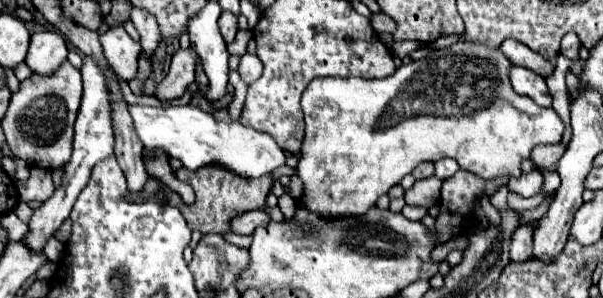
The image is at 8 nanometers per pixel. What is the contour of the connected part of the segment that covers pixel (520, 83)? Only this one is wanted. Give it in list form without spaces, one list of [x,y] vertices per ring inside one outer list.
[[[511,67],[509,71],[511,85],[515,93],[531,97],[539,107],[551,107],[551,95],[547,91],[545,79],[525,67]]]

